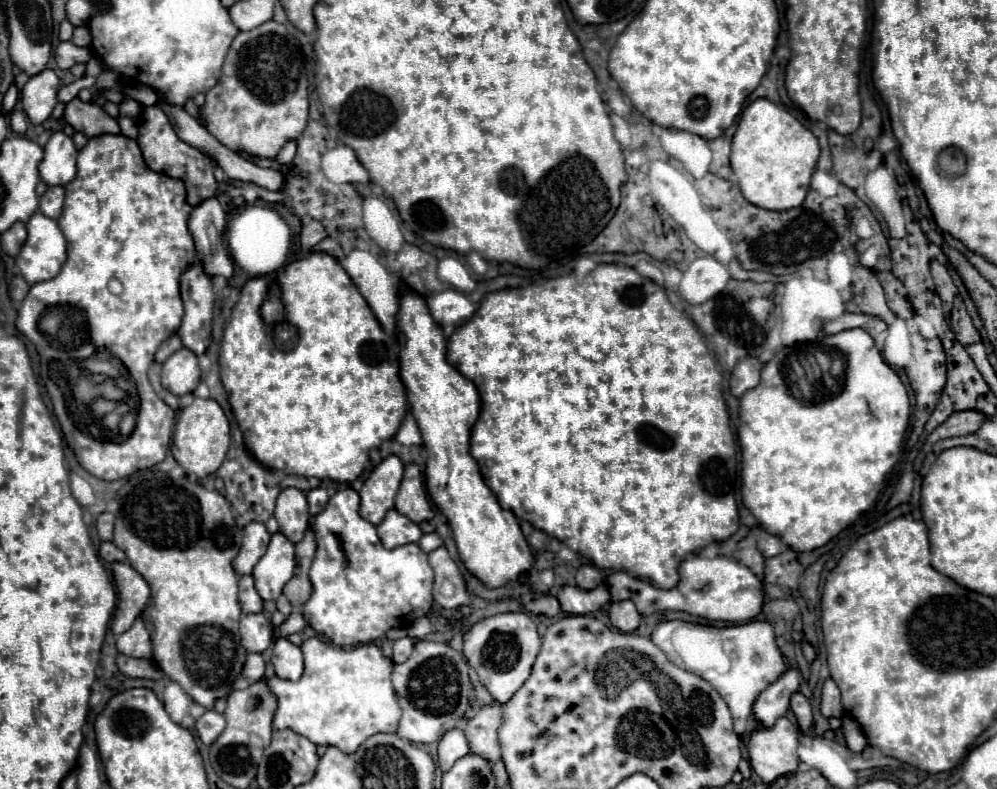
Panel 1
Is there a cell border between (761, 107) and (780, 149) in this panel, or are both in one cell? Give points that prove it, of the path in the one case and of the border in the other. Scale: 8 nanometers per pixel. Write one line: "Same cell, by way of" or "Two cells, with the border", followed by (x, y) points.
Same cell, by way of (762, 135)

